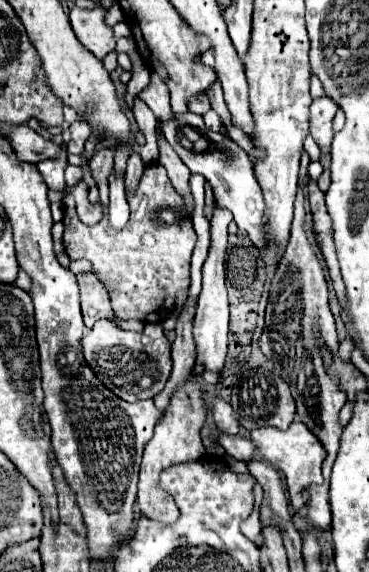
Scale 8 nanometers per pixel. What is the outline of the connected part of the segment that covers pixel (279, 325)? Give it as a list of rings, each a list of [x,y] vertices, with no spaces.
[[[298,188],[290,240],[286,246],[286,254],[270,286],[270,298],[266,306],[266,326],[260,338],[260,350],[264,356],[268,356],[276,364],[276,370],[280,370],[282,380],[290,386],[290,392],[296,400],[298,416],[310,428],[310,432],[316,434],[316,438],[324,444],[328,452],[322,466],[324,484],[312,486],[310,500],[308,500],[308,518],[320,530],[328,530],[330,518],[332,518],[330,502],[328,502],[328,480],[330,480],[332,464],[338,454],[340,434],[342,434],[342,426],[338,424],[338,412],[348,400],[346,400],[346,392],[338,388],[338,380],[328,374],[328,366],[320,352],[322,344],[326,344],[330,352],[334,354],[338,352],[334,316],[328,308],[328,286],[326,286],[320,260],[312,252],[304,232],[304,196],[302,196],[302,188]]]

